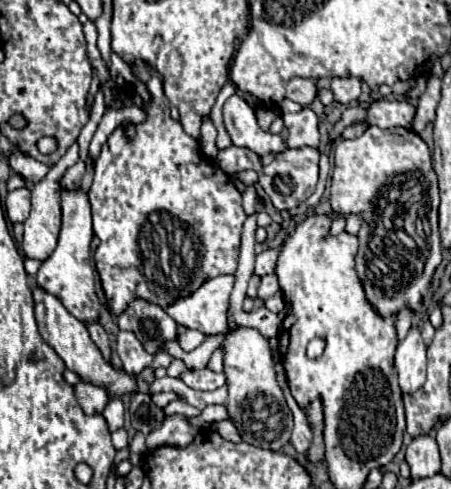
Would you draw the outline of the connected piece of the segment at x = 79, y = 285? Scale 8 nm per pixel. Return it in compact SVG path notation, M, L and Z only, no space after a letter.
M59 187L61 209L63 209L63 227L59 233L59 243L49 259L43 261L37 271L37 285L61 299L65 309L83 323L93 323L101 315L101 303L95 293L95 275L91 265L91 239L93 239L93 219L89 197L81 187L67 189Z

